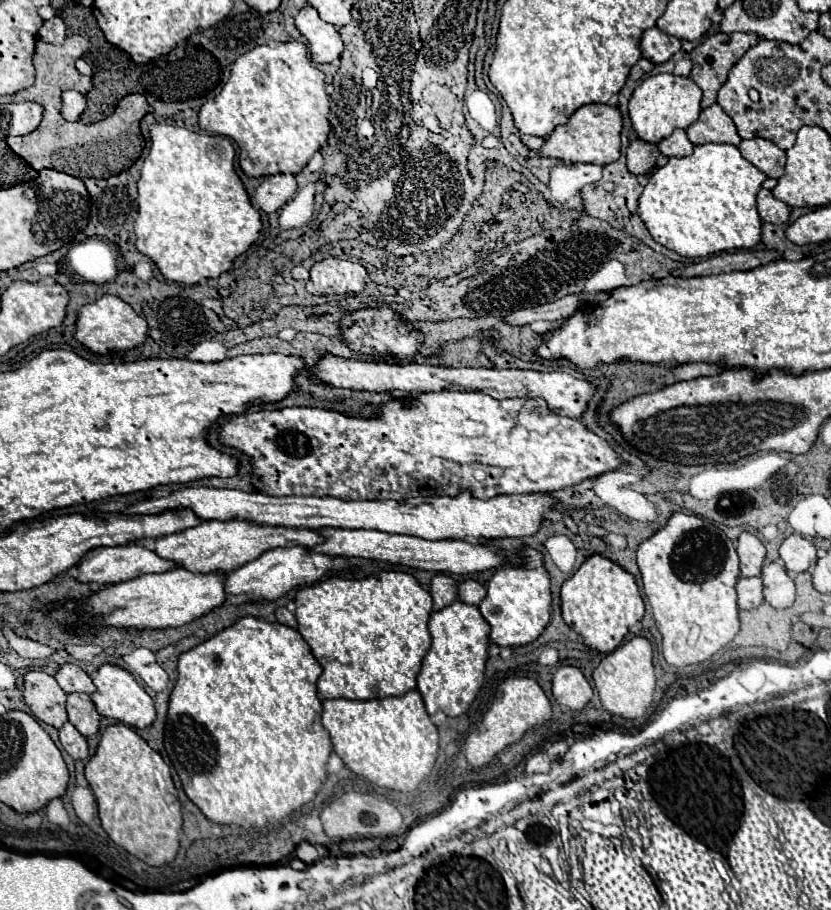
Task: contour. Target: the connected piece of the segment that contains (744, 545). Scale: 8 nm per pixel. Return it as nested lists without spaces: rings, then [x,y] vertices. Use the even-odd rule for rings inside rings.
[[[743,532],[737,540],[737,554],[739,554],[739,578],[749,578],[749,576],[759,576],[763,562],[765,562],[765,546],[763,542],[749,534]]]

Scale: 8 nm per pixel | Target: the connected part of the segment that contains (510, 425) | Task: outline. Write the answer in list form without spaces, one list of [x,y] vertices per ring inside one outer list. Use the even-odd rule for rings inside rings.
[[[429,392],[429,394],[417,394],[415,398],[415,406],[405,408],[399,400],[391,400],[383,406],[381,416],[379,418],[361,418],[361,416],[347,416],[343,412],[333,412],[333,410],[323,410],[323,408],[283,408],[283,410],[261,410],[261,412],[247,412],[247,414],[239,414],[229,418],[227,422],[223,422],[219,434],[223,444],[237,448],[239,452],[247,454],[253,458],[253,486],[263,492],[263,494],[271,494],[271,496],[291,496],[291,494],[299,494],[299,496],[335,496],[335,498],[343,498],[343,500],[407,500],[411,496],[455,496],[461,490],[471,490],[473,496],[477,498],[493,498],[497,494],[529,494],[529,492],[555,492],[567,486],[575,486],[583,480],[601,476],[605,472],[617,470],[621,464],[625,464],[625,460],[611,448],[611,444],[607,440],[603,440],[601,436],[597,436],[595,432],[591,432],[581,420],[575,418],[565,418],[565,416],[557,416],[553,412],[549,412],[549,422],[547,422],[547,404],[541,398],[511,398],[511,400],[497,400],[491,398],[483,392]],[[527,408],[531,410],[529,416],[533,416],[535,420],[539,420],[539,424],[547,422],[547,430],[543,432],[541,428],[533,426],[527,428],[519,416],[521,410]]]

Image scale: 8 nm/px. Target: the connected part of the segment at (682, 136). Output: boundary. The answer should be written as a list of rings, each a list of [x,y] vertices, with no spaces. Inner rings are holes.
[[[673,130],[671,136],[667,136],[665,140],[661,140],[657,144],[659,152],[667,158],[683,158],[683,156],[689,156],[693,152],[693,144],[689,142],[685,130]]]

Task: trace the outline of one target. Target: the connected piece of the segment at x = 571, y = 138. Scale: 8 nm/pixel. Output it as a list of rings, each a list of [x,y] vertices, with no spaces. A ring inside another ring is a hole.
[[[587,104],[581,106],[567,124],[557,126],[547,138],[545,144],[539,148],[539,156],[545,158],[557,158],[561,162],[569,164],[611,164],[619,158],[619,148],[621,148],[621,112],[617,106],[607,106],[607,104]]]

